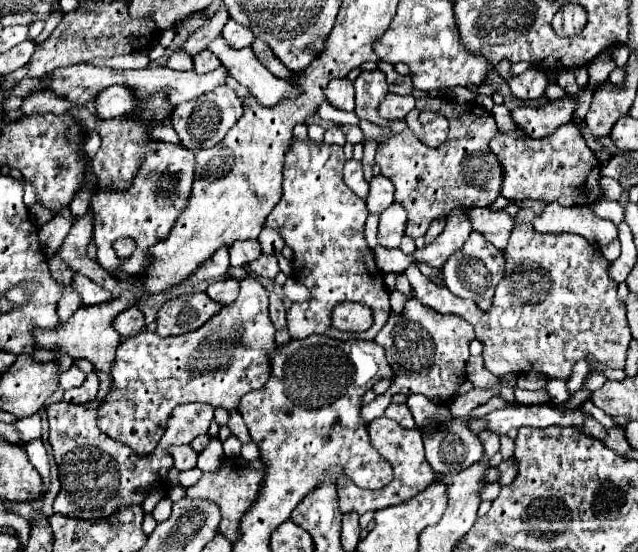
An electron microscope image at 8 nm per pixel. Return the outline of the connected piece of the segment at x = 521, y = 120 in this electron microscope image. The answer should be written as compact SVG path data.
M567 94L561 100L549 100L541 106L521 106L511 112L515 124L529 132L533 138L545 138L553 134L559 126L573 120L573 114L577 110L577 98Z

